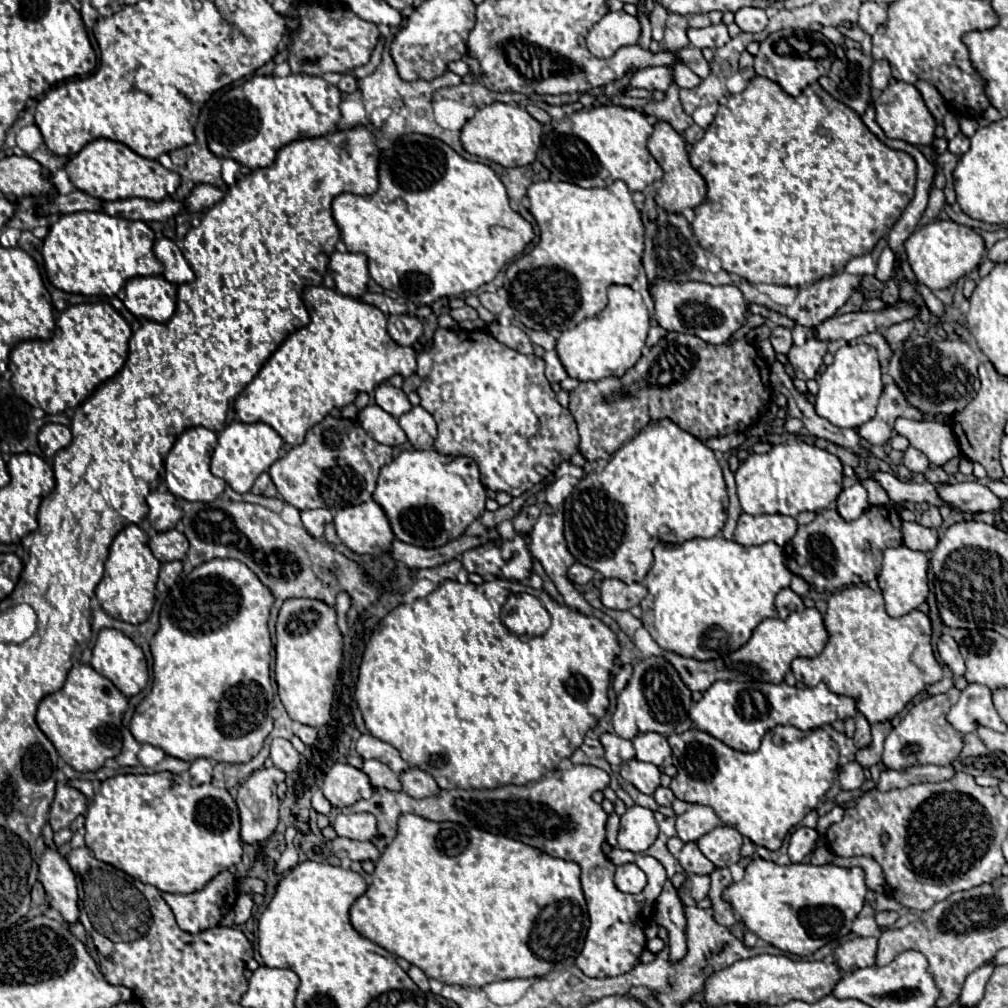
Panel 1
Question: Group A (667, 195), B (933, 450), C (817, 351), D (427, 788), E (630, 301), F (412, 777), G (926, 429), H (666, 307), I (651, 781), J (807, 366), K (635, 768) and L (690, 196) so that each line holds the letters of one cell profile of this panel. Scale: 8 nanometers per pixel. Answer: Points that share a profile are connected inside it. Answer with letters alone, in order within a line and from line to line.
A L
B G
C J
D F
E
H
I K

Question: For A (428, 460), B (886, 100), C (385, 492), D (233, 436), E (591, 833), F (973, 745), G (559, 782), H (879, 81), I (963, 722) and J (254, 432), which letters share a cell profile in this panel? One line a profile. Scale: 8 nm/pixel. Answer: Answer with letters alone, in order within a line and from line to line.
A C
B
D J
E G
F
H
I

